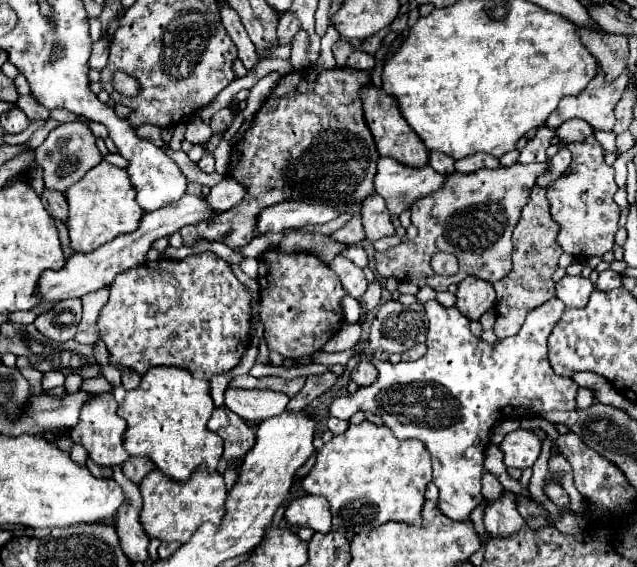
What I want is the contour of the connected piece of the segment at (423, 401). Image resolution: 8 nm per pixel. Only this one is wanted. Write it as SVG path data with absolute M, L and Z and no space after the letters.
M551 298L549 302L545 302L543 306L539 308L533 308L531 314L527 314L527 320L525 324L521 326L519 334L515 334L513 338L505 338L505 340L497 340L495 344L485 344L481 338L475 338L471 332L469 332L469 320L457 310L457 308L445 308L441 306L437 300L429 300L425 302L425 312L429 316L429 332L427 332L427 354L417 360L417 362L399 362L399 364L391 364L390 361L378 360L375 358L369 358L369 361L379 370L379 376L377 380L371 384L371 386L365 386L365 388L359 388L357 392L353 394L347 394L347 396L337 396L331 406L329 406L329 416L333 418L341 418L341 420L349 420L355 412L363 410L363 412L375 412L383 418L383 422L393 430L393 434L399 438L399 440L407 440L407 438L417 438L421 440L427 450L431 452L433 456L433 484L439 488L439 508L445 516L449 516L451 520L469 520L469 514L471 510L483 500L483 494L481 494L481 474L483 474L483 460L485 460L485 448L489 444L489 438L491 438L491 430L493 426L505 418L505 416L529 416L529 414L543 414L543 412L551 412L551 410L573 410L575 408L575 394L579 390L579 386L571 380L571 378L561 378L557 376L553 370L551 370L551 364L549 364L549 358L547 358L547 338L555 326L555 322L561 318L565 310L565 304L559 300L559 298Z

